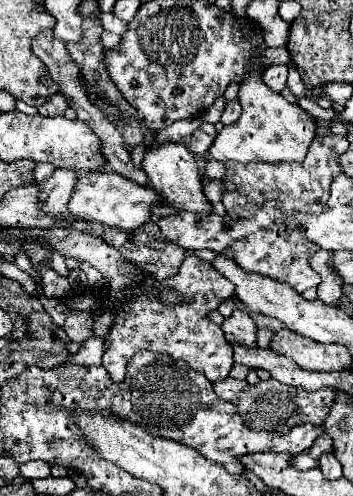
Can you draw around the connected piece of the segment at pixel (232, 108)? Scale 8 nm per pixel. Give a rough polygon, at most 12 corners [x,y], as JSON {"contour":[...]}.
{"contour":[[230,100],[222,112],[222,124],[234,124],[242,108]]}

